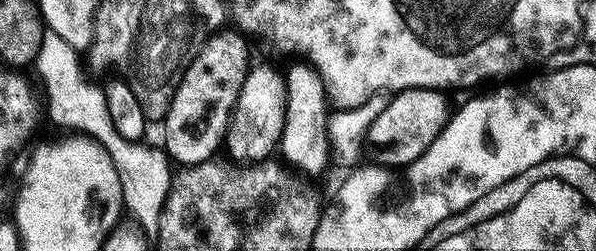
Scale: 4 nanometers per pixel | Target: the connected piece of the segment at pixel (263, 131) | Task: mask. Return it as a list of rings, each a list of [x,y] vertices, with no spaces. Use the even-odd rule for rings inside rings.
[[[251,66],[238,94],[234,114],[224,140],[225,150],[232,151],[236,159],[262,159],[270,157],[279,146],[286,120],[287,87],[283,72],[274,67]]]

